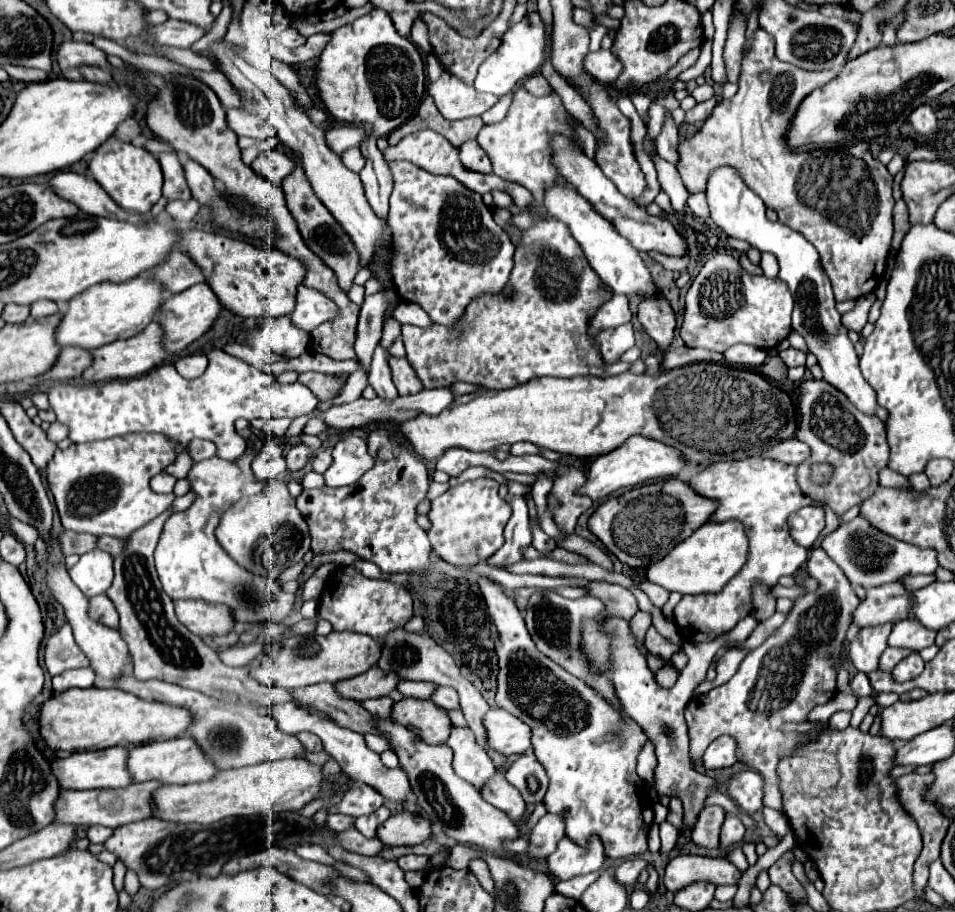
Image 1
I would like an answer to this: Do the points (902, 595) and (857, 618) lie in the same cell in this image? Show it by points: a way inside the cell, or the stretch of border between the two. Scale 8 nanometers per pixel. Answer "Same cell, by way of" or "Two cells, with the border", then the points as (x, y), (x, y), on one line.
Same cell, by way of (875, 616)

